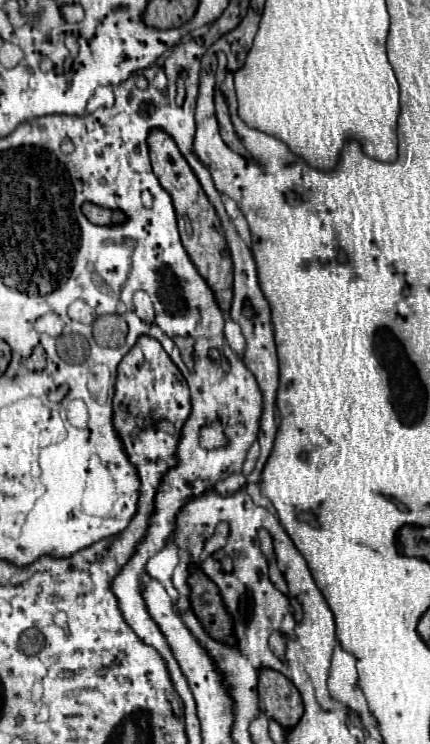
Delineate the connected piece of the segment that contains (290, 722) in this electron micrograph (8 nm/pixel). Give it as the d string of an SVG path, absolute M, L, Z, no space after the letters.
M259 668L259 708L267 718L283 726L295 726L303 716L299 690L281 672L271 668Z

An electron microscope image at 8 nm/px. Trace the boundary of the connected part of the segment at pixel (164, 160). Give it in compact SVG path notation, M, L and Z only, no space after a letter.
M151 130L147 138L149 146L149 158L153 172L159 180L159 184L171 194L173 204L175 204L175 214L177 214L177 224L181 232L181 242L191 258L191 262L197 266L199 274L209 282L209 286L215 292L215 298L221 306L223 312L231 308L231 298L233 298L233 264L231 264L231 254L225 242L225 234L221 228L221 222L215 214L213 204L207 200L197 176L193 174L191 166L179 152L175 140L163 132L163 130Z

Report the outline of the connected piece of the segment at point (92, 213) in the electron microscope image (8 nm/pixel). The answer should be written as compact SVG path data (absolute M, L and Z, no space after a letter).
M83 204L83 214L87 216L89 222L99 224L99 226L113 226L119 224L119 220L111 220L111 210L109 208L101 208L97 204Z

